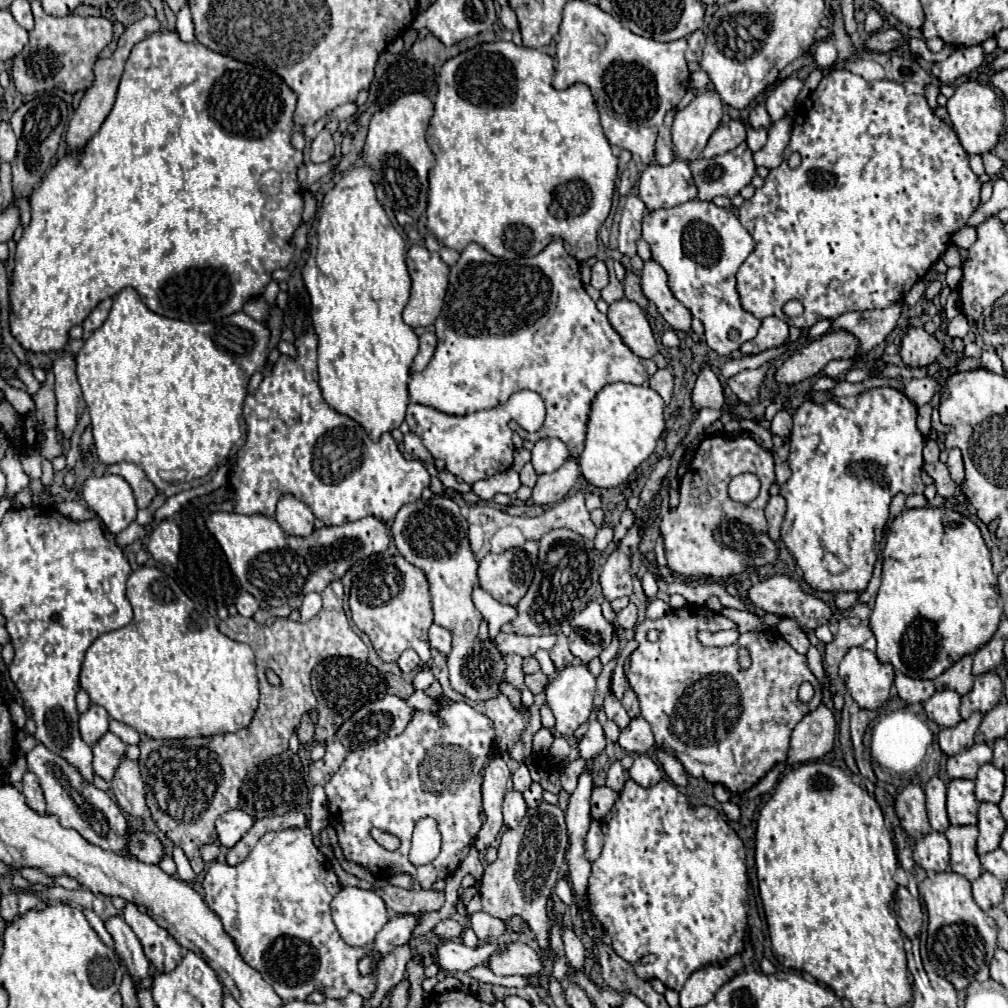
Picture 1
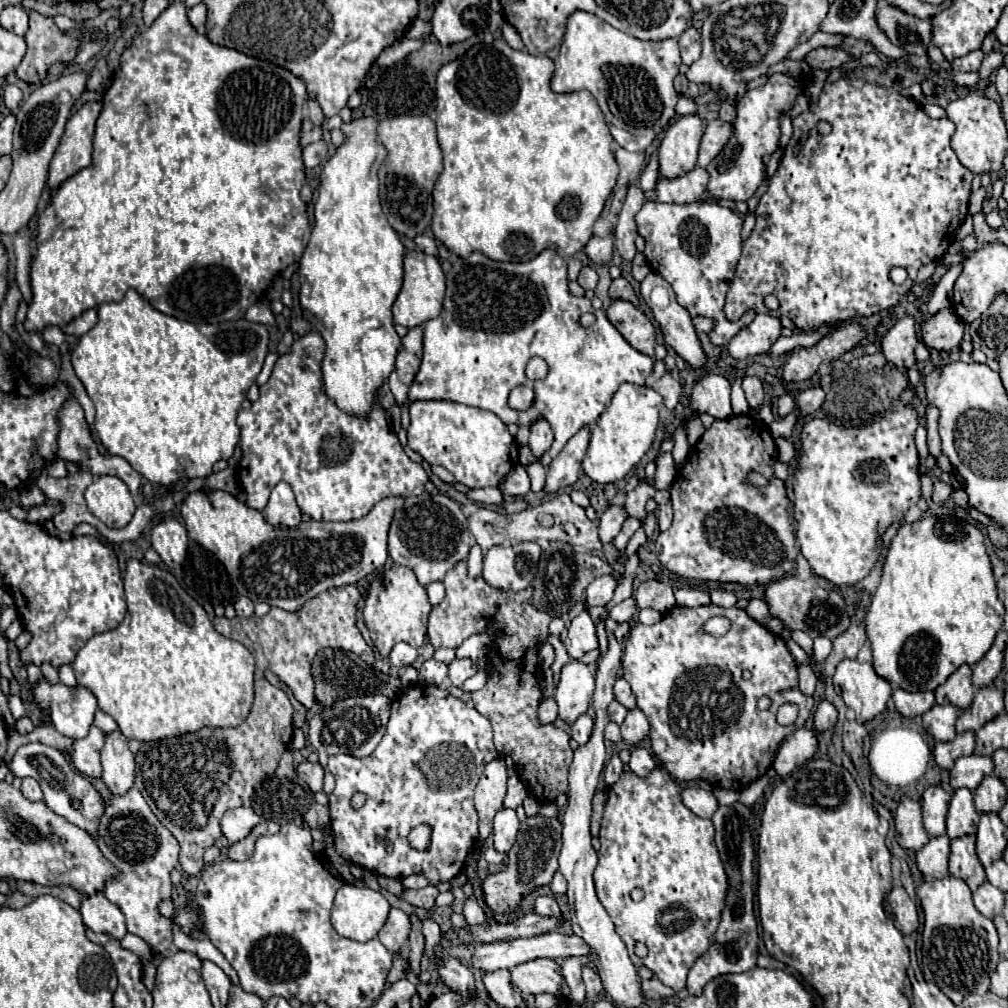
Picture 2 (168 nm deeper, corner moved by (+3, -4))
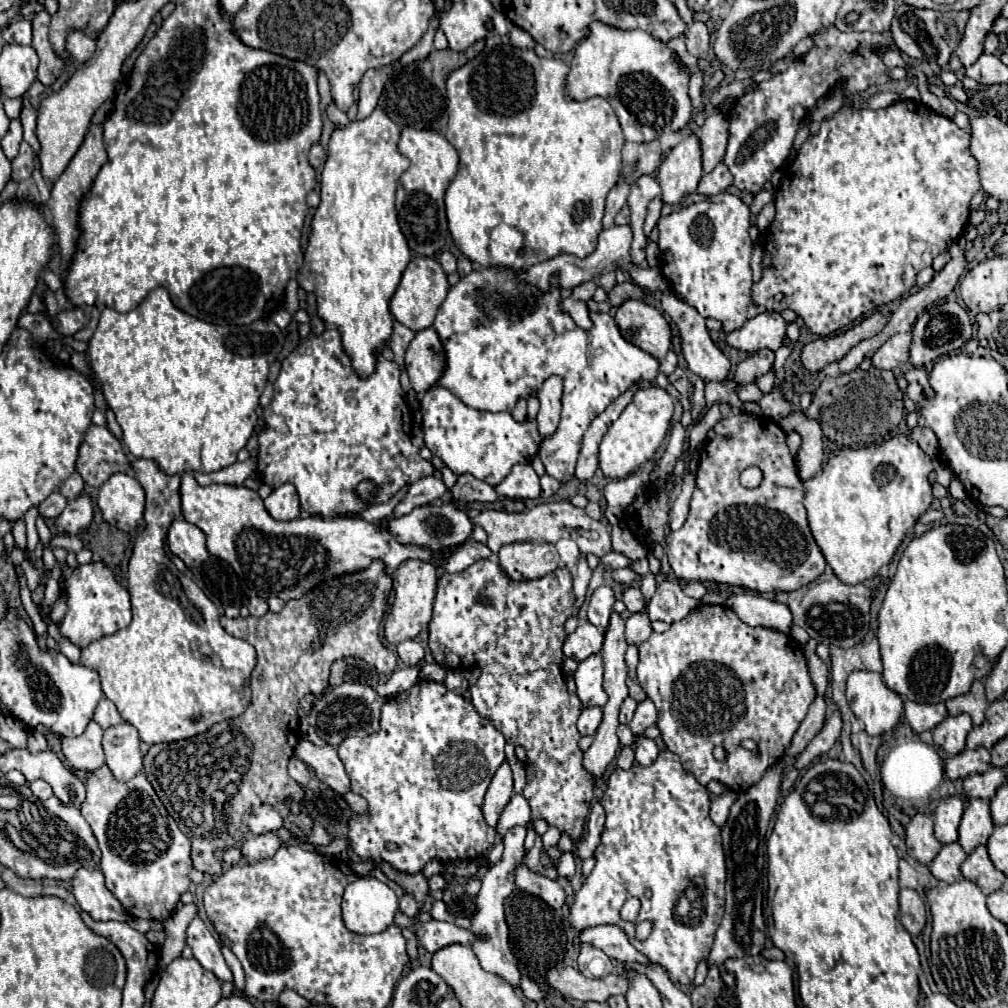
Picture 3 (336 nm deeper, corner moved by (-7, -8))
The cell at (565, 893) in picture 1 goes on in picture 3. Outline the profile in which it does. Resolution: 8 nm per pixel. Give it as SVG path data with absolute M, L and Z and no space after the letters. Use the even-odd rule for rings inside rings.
M573 852L561 854L559 864L557 864L557 872L559 872L559 876L563 876L563 878L571 878L571 876L575 874L575 856L573 856Z

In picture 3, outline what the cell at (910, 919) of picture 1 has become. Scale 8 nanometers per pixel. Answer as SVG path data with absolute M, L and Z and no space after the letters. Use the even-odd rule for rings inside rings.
M903 888L899 892L899 906L901 906L899 918L901 918L901 924L905 926L905 930L913 936L921 934L921 930L927 922L927 912L925 912L925 902L919 898L919 894L915 890Z

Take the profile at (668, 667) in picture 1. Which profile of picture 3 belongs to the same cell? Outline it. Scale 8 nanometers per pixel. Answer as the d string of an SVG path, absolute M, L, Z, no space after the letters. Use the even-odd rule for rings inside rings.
M709 604L695 608L687 618L671 624L667 632L653 632L651 638L639 646L637 680L659 710L657 726L667 748L681 758L687 772L695 774L703 786L709 780L719 780L735 794L747 792L747 788L757 784L759 776L783 756L805 718L809 704L817 696L803 656L803 646L795 638L771 628L751 628L741 622L731 608ZM747 738L757 742L759 758L741 746ZM715 746L725 748L727 758L723 762L715 760Z

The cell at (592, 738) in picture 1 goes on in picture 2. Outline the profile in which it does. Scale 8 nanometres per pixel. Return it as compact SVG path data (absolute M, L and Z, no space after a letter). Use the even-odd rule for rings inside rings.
M585 714L585 716L579 716L577 722L571 726L571 738L579 744L579 746L585 746L589 742L593 734L593 720Z

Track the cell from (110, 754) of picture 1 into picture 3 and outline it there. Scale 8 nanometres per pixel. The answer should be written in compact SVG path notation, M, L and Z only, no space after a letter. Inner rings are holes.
M91 720L81 736L61 740L61 750L71 768L91 772L91 768L99 768L99 764L105 764L101 736L103 736L101 726Z

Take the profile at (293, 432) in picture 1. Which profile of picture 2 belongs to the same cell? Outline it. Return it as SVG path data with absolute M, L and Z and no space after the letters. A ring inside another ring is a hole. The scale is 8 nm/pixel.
M309 332L293 342L291 350L275 362L273 374L259 388L259 398L249 410L241 410L237 424L241 428L241 450L239 480L247 494L245 504L253 510L263 510L269 502L271 488L277 482L287 482L293 488L295 500L303 514L313 520L327 522L349 522L365 516L383 498L407 498L421 496L429 482L427 472L421 464L409 460L401 448L395 432L385 420L381 404L373 406L367 418L355 418L341 412L333 400L323 392L321 384L321 360L325 354L325 342L319 332Z

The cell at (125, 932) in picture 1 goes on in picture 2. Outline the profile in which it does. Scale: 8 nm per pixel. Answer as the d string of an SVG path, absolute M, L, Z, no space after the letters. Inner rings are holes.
M103 892L87 896L79 908L83 922L87 928L91 928L97 934L109 934L113 938L123 938L127 934L125 916L121 910L111 904Z

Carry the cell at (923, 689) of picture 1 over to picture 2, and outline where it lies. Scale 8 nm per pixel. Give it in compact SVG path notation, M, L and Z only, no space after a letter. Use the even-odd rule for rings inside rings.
M895 686L893 702L895 702L897 710L901 712L901 716L917 716L917 714L927 712L933 706L935 694L933 692L907 692L907 690Z

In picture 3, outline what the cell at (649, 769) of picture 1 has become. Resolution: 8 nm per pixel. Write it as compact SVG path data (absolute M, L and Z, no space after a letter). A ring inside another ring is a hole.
M635 736L635 760L643 766L653 764L655 758L659 754L659 748L655 744L655 740L647 738L647 736Z

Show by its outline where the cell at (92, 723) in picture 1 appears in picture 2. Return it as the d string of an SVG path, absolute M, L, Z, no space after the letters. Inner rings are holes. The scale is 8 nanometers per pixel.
M41 682L31 694L39 708L51 708L51 722L57 732L73 740L89 734L97 712L97 698L87 688L67 688L65 684L49 686L49 682Z

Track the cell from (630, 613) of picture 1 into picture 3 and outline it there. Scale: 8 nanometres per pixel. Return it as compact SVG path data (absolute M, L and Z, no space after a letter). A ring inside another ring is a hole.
M629 586L623 590L623 602L629 612L639 612L645 606L645 598L643 598L641 590L635 586Z

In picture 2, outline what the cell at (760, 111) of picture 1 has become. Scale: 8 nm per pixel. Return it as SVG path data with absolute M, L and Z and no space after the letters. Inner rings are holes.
M773 74L769 82L761 88L747 90L741 100L737 100L737 120L733 124L733 138L721 150L717 158L709 162L705 168L709 174L707 192L715 198L729 200L749 200L759 188L765 176L763 156L773 154L779 146L779 112L789 112L797 92L801 90L801 82L787 74Z

